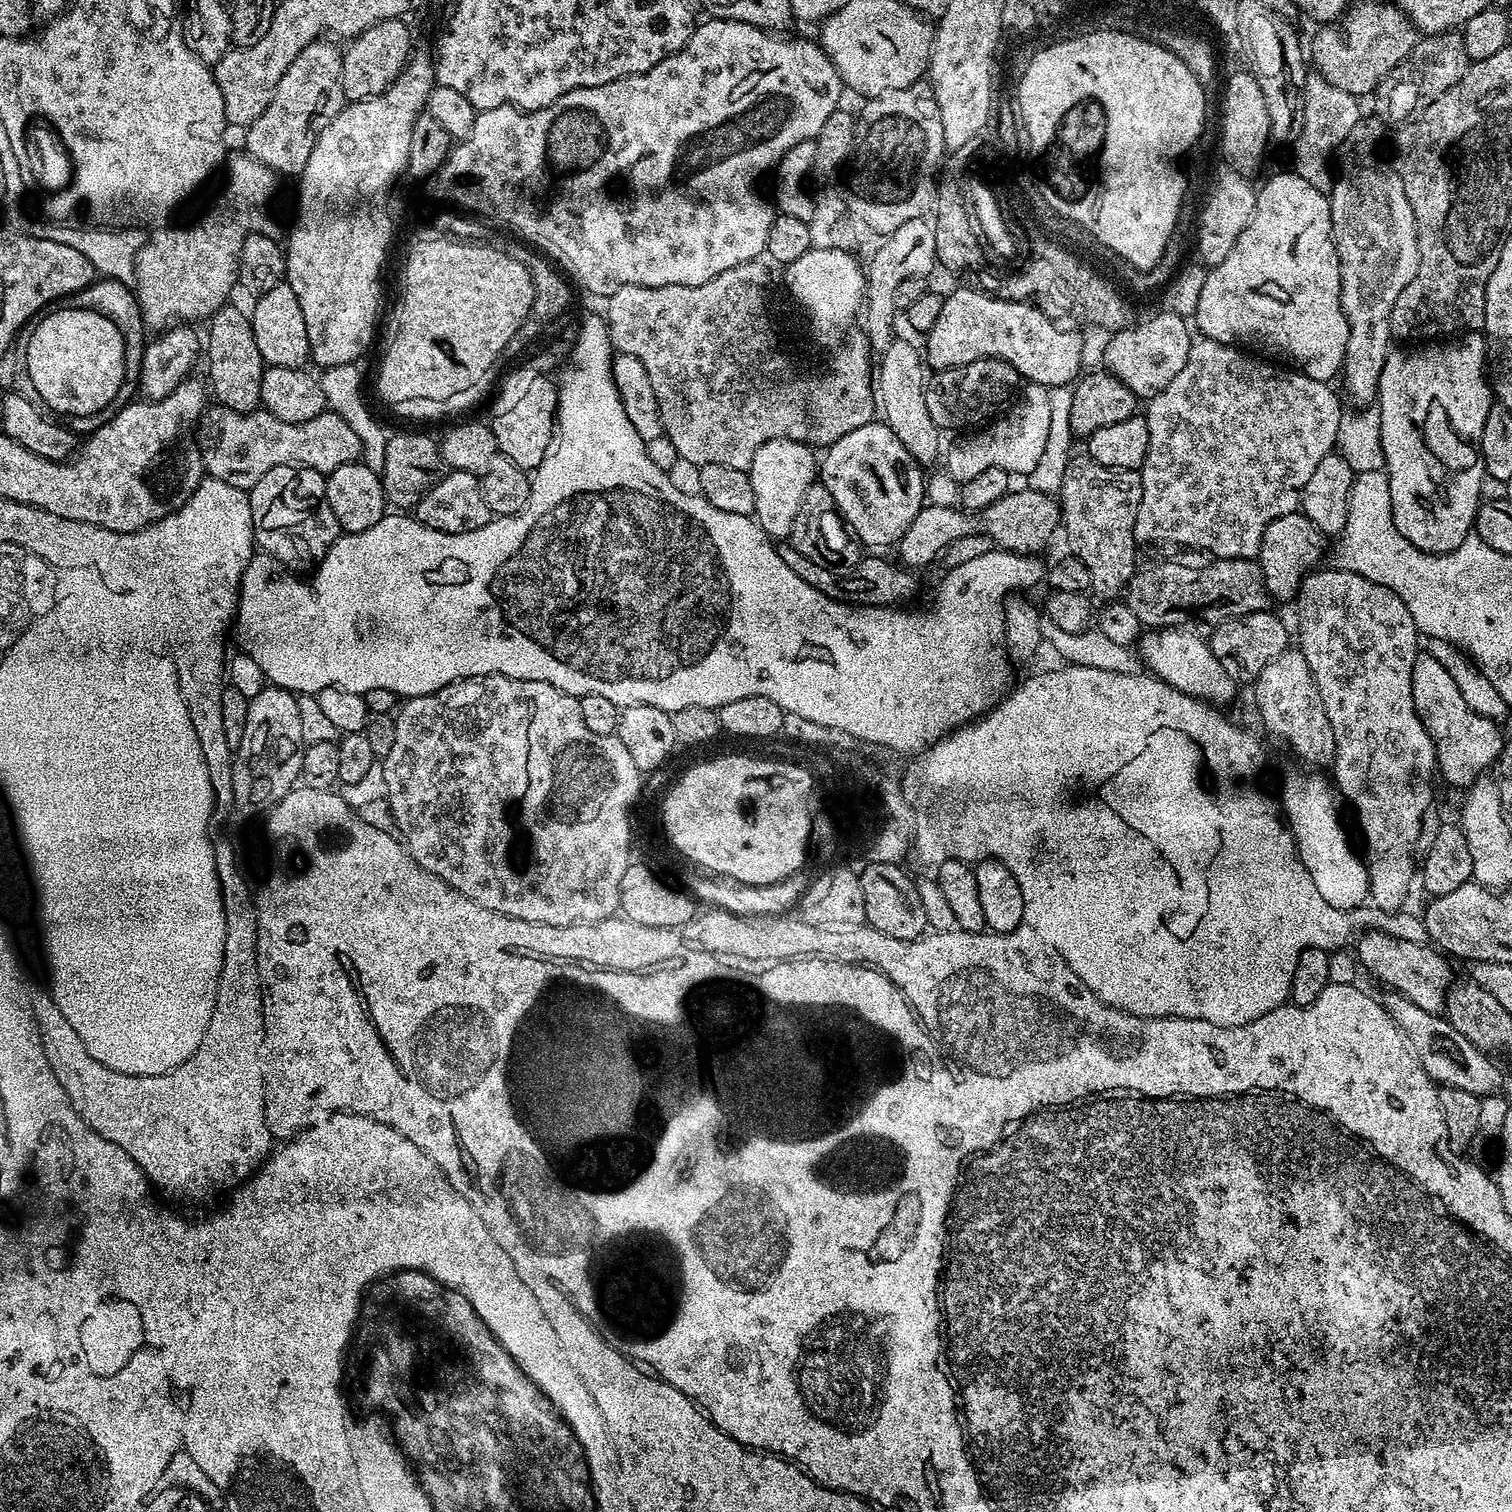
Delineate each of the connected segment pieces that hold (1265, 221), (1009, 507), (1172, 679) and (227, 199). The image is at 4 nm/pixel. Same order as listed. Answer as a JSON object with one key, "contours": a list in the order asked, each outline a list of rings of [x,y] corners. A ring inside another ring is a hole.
{"contours":[[[[1295,170],[1280,172],[1277,176],[1266,181],[1264,185],[1259,185],[1256,193],[1256,209],[1246,226],[1246,230],[1242,230],[1232,253],[1221,264],[1215,265],[1209,271],[1206,286],[1202,286],[1202,298],[1198,300],[1198,310],[1194,317],[1194,324],[1197,324],[1195,324],[1195,327],[1198,332],[1198,327],[1200,327],[1199,335],[1210,340],[1217,340],[1223,344],[1239,346],[1241,349],[1251,350],[1253,353],[1263,354],[1268,358],[1275,358],[1277,361],[1291,366],[1295,371],[1304,372],[1315,380],[1335,381],[1335,376],[1337,379],[1344,367],[1344,355],[1346,354],[1346,342],[1350,338],[1350,326],[1340,301],[1342,274],[1340,273],[1340,259],[1336,249],[1336,239],[1332,233],[1331,205],[1331,199],[1326,195],[1325,189],[1310,186],[1310,182],[1306,182],[1306,178],[1302,178]]],[[[1025,487],[1025,492],[1009,491],[1007,496],[998,498],[998,502],[994,502],[990,506],[986,506],[978,513],[980,520],[979,531],[987,535],[993,540],[997,549],[1006,552],[1019,552],[1021,554],[1040,554],[1043,548],[1052,540],[1052,535],[1057,535],[1058,529],[1061,527],[1060,505],[1055,495],[1048,495],[1044,492],[1038,492],[1032,487]]],[[[1157,628],[1145,631],[1138,641],[1138,656],[1150,669],[1151,675],[1195,696],[1197,700],[1213,706],[1224,706],[1220,704],[1228,704],[1236,696],[1237,681],[1232,680],[1226,670],[1222,670],[1222,662],[1214,658],[1209,641],[1205,637],[1203,640],[1195,636],[1192,630]]],[[[245,152],[227,159],[228,174],[226,184],[215,200],[214,204],[196,222],[186,226],[172,228],[166,226],[155,229],[147,237],[142,250],[136,256],[136,278],[134,291],[140,309],[144,315],[144,323],[149,329],[167,329],[171,320],[176,322],[196,322],[192,320],[207,321],[219,308],[224,307],[228,296],[238,284],[237,268],[240,264],[240,251],[243,242],[249,234],[260,233],[273,239],[279,239],[282,234],[277,220],[270,212],[272,194],[278,181],[277,173],[260,164]]]]}

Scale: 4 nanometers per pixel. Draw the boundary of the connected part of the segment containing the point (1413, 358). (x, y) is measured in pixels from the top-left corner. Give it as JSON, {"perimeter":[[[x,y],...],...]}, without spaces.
{"perimeter":[[[1466,332],[1451,342],[1428,342],[1423,346],[1416,346],[1413,352],[1389,351],[1386,362],[1382,366],[1380,381],[1376,387],[1378,393],[1378,411],[1380,414],[1380,429],[1382,430],[1382,450],[1384,451],[1384,467],[1390,482],[1390,506],[1394,526],[1418,550],[1423,552],[1452,552],[1473,531],[1476,523],[1476,511],[1482,503],[1484,491],[1484,459],[1480,457],[1480,439],[1482,426],[1486,426],[1486,414],[1490,414],[1494,403],[1494,393],[1490,383],[1489,373],[1486,371],[1486,340],[1480,332]]]}

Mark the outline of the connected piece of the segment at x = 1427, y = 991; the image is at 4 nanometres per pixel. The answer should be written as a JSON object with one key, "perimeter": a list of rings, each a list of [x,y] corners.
{"perimeter":[[[1371,930],[1355,941],[1355,948],[1361,966],[1374,979],[1381,980],[1385,989],[1402,993],[1406,998],[1410,998],[1410,1002],[1414,1002],[1414,1006],[1422,1006],[1422,1010],[1430,1010],[1437,1014],[1445,1011],[1445,1000],[1454,984],[1447,955],[1441,954],[1428,944],[1402,942],[1402,938]]]}

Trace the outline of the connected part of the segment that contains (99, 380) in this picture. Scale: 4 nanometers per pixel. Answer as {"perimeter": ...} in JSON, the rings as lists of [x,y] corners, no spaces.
{"perimeter":[[[57,307],[52,311],[35,321],[30,334],[26,350],[30,379],[49,409],[65,412],[68,416],[92,416],[119,394],[120,387],[125,387],[126,337],[120,333],[118,326],[114,326],[114,322],[110,322],[110,318],[90,310]]]}

